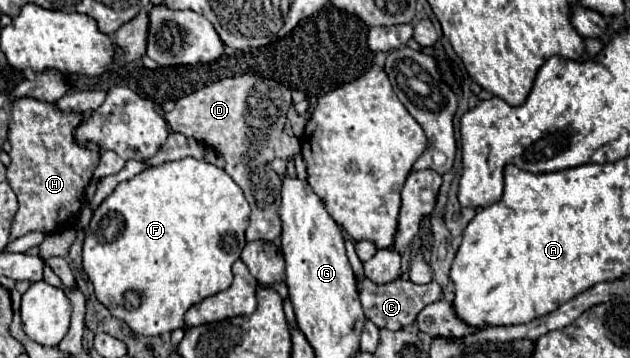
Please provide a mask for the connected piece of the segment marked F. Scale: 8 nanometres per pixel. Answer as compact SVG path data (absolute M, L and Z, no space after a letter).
M183 158L177 162L165 162L155 168L145 168L135 178L121 182L113 190L113 194L93 212L89 232L85 236L85 246L83 246L83 270L95 288L97 300L103 306L107 306L113 316L127 322L127 326L135 334L159 336L163 332L173 332L175 328L183 328L183 314L189 310L189 306L201 302L207 296L213 296L221 290L227 290L231 286L231 282L233 282L231 266L235 260L239 260L241 250L245 248L245 230L249 226L249 214L251 214L251 208L249 208L249 202L245 200L243 190L237 186L237 182L223 168L217 168L215 164L209 164L209 162L197 160L197 158Z

